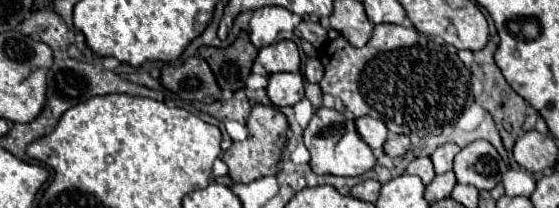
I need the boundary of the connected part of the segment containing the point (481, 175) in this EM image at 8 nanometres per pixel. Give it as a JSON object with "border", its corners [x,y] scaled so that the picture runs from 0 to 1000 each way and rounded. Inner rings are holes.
{"border":[[[850,678],[814,745],[810,822],[818,880],[878,918],[907,822],[907,784],[875,678]]]}

